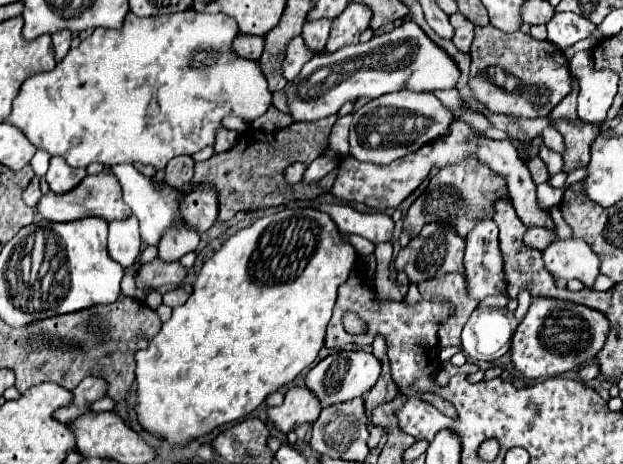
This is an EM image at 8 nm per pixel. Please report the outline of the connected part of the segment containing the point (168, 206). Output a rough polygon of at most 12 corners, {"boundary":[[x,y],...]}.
{"boundary":[[109,165],[145,245],[181,217],[181,191],[155,187],[133,165]]}

